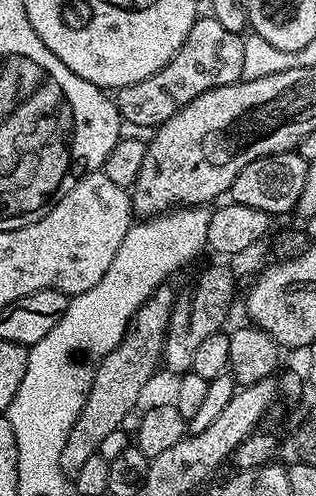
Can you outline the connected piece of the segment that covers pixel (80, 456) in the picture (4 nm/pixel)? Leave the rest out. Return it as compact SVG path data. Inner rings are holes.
M164 283L157 291L153 291L151 298L133 315L121 343L117 343L117 347L113 347L113 351L109 351L109 355L105 355L95 366L93 383L81 407L81 415L77 415L77 423L73 423L69 439L65 439L65 447L61 447L61 471L68 479L74 479L83 464L98 454L101 439L105 439L105 435L121 428L127 412L138 403L143 388L150 383L155 368L160 368L163 340L177 296L176 290L171 290L171 287Z

